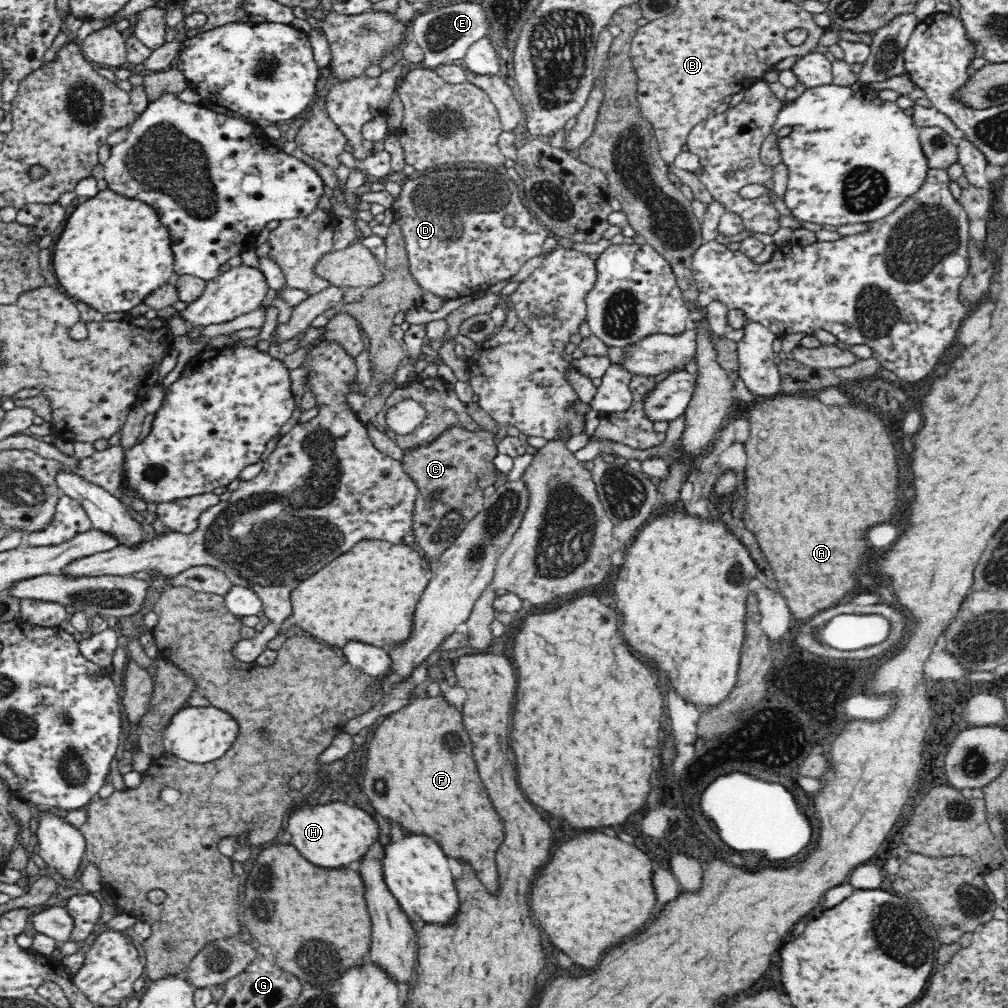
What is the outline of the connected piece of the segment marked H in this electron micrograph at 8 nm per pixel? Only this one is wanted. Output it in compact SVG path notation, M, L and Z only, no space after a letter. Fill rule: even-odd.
M344 801L326 804L304 804L298 811L290 812L287 831L291 834L292 844L316 866L322 868L342 868L358 860L368 852L368 848L379 837L379 826L363 809L350 806Z

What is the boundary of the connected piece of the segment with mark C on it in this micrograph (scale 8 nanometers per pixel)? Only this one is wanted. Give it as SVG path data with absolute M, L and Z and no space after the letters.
M450 426L428 444L402 449L402 469L419 488L412 508L411 532L427 559L437 559L446 548L454 544L469 521L482 510L485 497L483 491L496 482L498 470L493 460L498 453L497 444L496 432L482 426L476 430Z

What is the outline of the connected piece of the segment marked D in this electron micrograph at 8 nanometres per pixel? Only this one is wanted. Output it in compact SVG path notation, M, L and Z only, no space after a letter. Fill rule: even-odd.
M463 166L454 170L432 169L415 175L402 186L398 199L391 207L393 220L401 226L412 277L424 292L432 292L443 302L472 296L500 280L513 278L525 262L544 254L542 246L550 232L538 219L533 218L518 194L516 184L509 177L496 174L494 169L478 166ZM506 214L514 216L515 225L506 227L502 223Z

